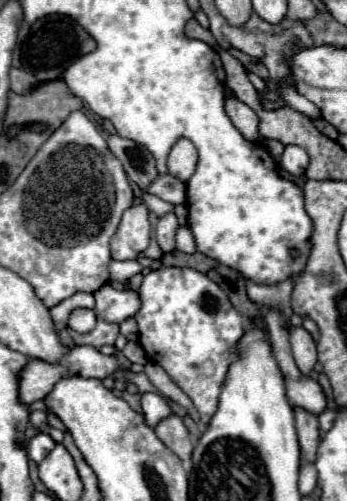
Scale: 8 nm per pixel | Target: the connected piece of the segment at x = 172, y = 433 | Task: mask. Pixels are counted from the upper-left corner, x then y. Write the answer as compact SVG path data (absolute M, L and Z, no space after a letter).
M170 415L168 419L160 421L156 425L156 435L158 439L172 449L180 459L190 459L192 457L192 441L190 441L190 431L182 423L178 415Z

